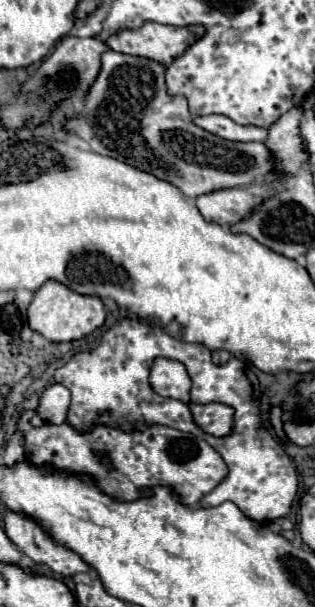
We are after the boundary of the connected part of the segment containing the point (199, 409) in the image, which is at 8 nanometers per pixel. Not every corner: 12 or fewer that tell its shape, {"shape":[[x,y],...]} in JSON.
{"shape":[[189,402],[195,424],[211,436],[229,436],[235,410]]}

